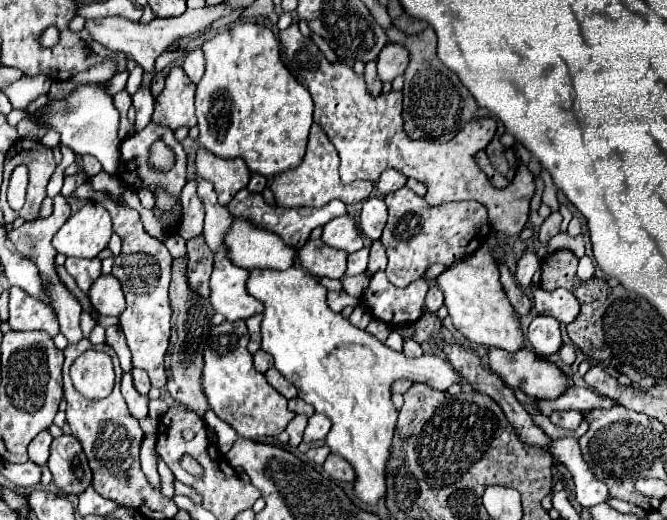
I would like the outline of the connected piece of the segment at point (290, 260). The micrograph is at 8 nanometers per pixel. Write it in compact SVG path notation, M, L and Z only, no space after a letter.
M234 218L232 226L224 234L224 246L226 246L226 256L230 258L232 264L252 270L252 268L272 268L272 270L286 270L294 264L294 258L298 254L296 248L284 244L274 232L268 232L264 228L254 226L248 218Z

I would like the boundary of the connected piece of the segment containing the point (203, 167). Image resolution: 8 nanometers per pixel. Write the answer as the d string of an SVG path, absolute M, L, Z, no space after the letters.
M200 148L196 154L196 172L214 184L222 206L226 206L250 180L250 170L242 158L218 158L206 148Z

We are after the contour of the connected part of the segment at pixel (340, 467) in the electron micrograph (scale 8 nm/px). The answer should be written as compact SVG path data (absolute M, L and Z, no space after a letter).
M330 454L324 462L324 470L328 472L328 476L336 482L352 482L356 480L356 472L354 468L344 460L340 458L338 454Z

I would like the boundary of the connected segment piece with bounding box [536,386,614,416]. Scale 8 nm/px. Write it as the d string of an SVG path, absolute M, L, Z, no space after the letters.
M572 386L560 398L554 400L536 400L536 408L540 414L550 416L554 410L578 410L578 412L590 412L594 408L604 408L604 406L614 406L614 400L608 400L590 388L578 388Z

